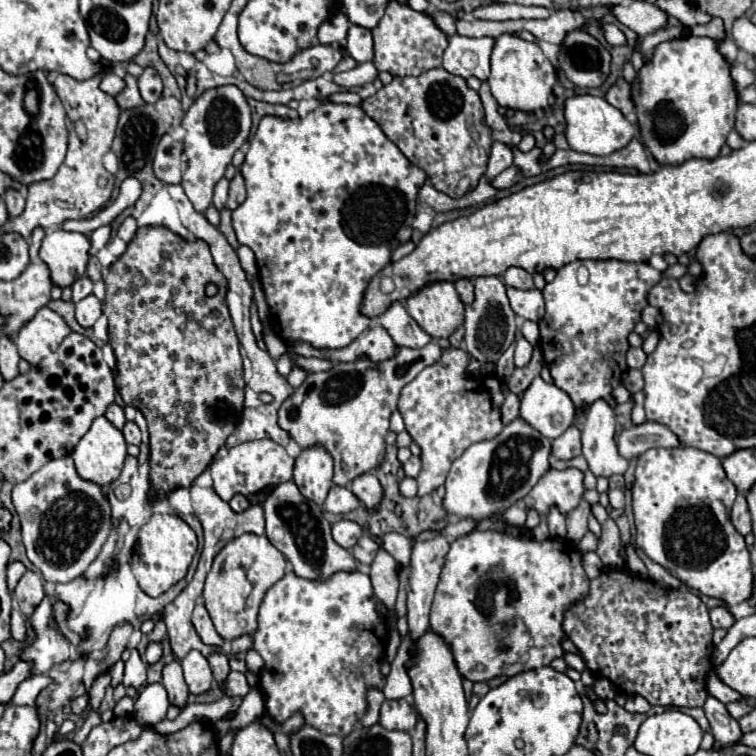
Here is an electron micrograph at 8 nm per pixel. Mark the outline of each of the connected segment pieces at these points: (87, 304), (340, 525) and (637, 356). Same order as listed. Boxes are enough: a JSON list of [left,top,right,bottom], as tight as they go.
[[75,296,101,328],[333,520,363,550],[627,348,647,368]]

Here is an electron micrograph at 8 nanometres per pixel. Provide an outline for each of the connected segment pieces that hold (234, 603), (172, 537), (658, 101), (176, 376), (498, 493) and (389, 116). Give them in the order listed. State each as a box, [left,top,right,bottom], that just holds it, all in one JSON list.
[[203,534,287,640],[131,514,197,598],[633,38,739,166],[103,226,245,500],[443,418,551,518],[361,68,491,198]]

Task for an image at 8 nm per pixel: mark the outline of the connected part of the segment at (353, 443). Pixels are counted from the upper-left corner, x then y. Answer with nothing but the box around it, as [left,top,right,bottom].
[279,340,443,486]

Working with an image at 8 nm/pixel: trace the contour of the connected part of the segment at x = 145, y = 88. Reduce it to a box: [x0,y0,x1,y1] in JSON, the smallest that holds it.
[139,68,161,102]

